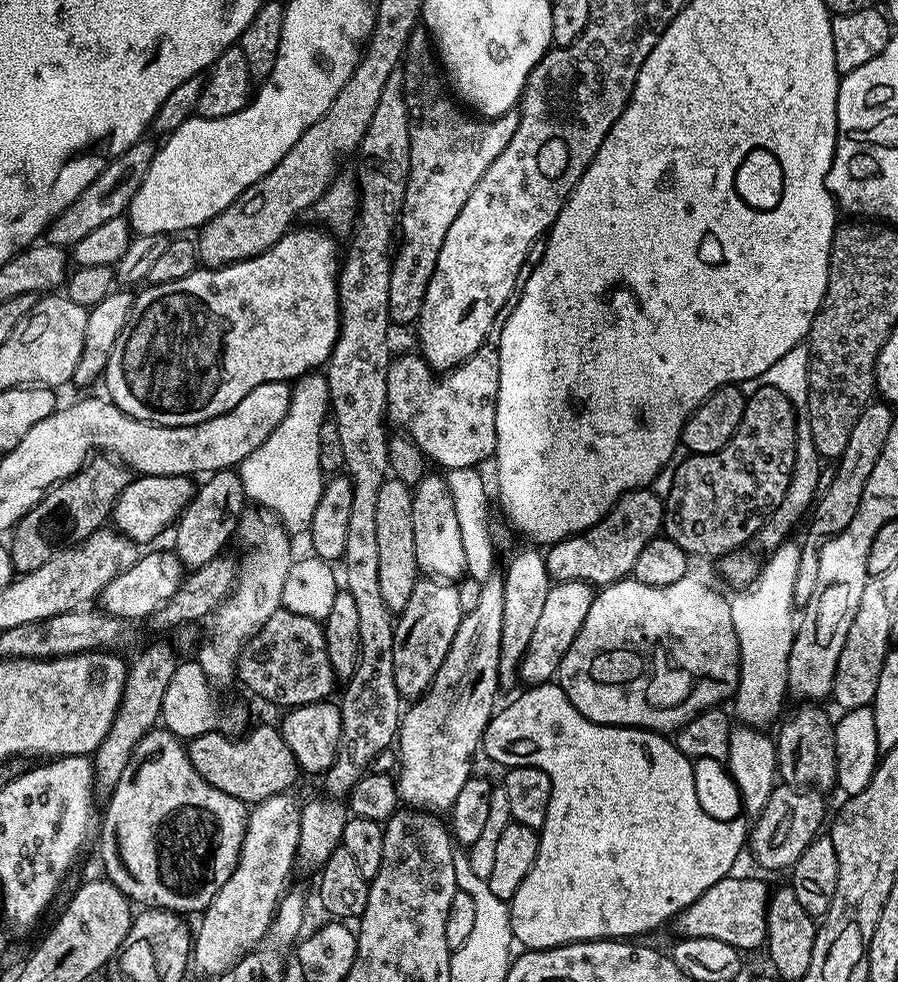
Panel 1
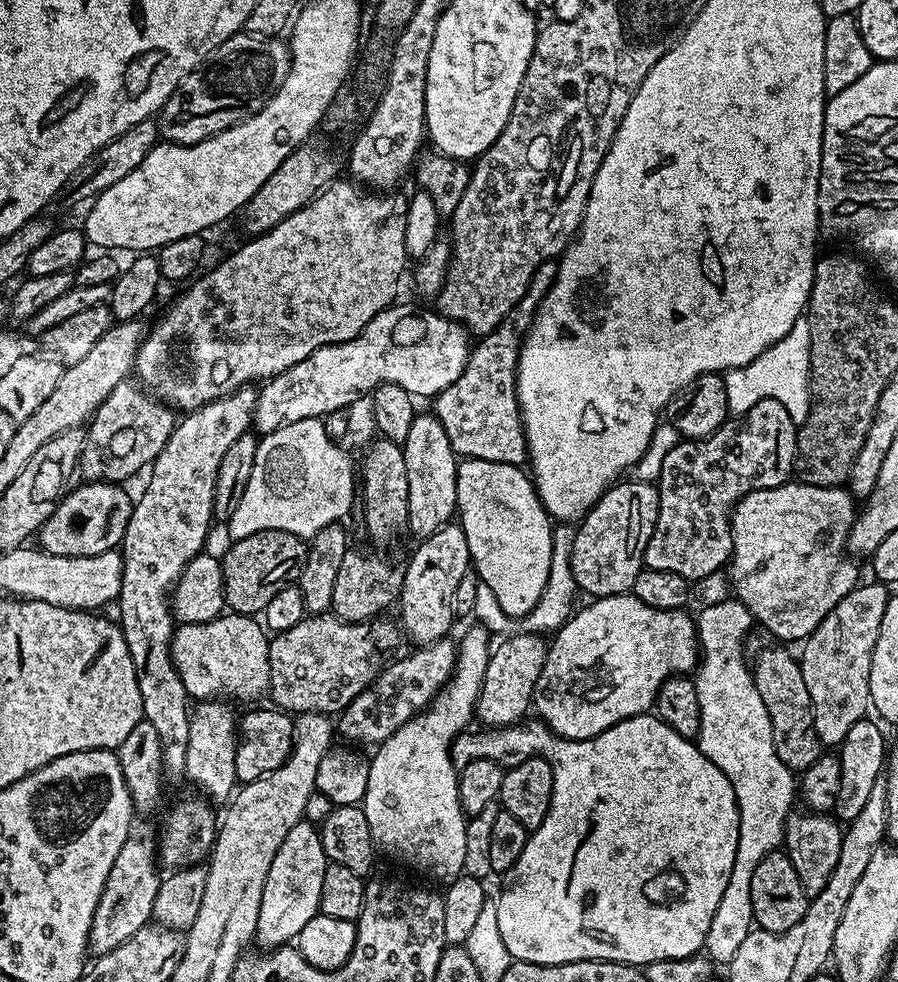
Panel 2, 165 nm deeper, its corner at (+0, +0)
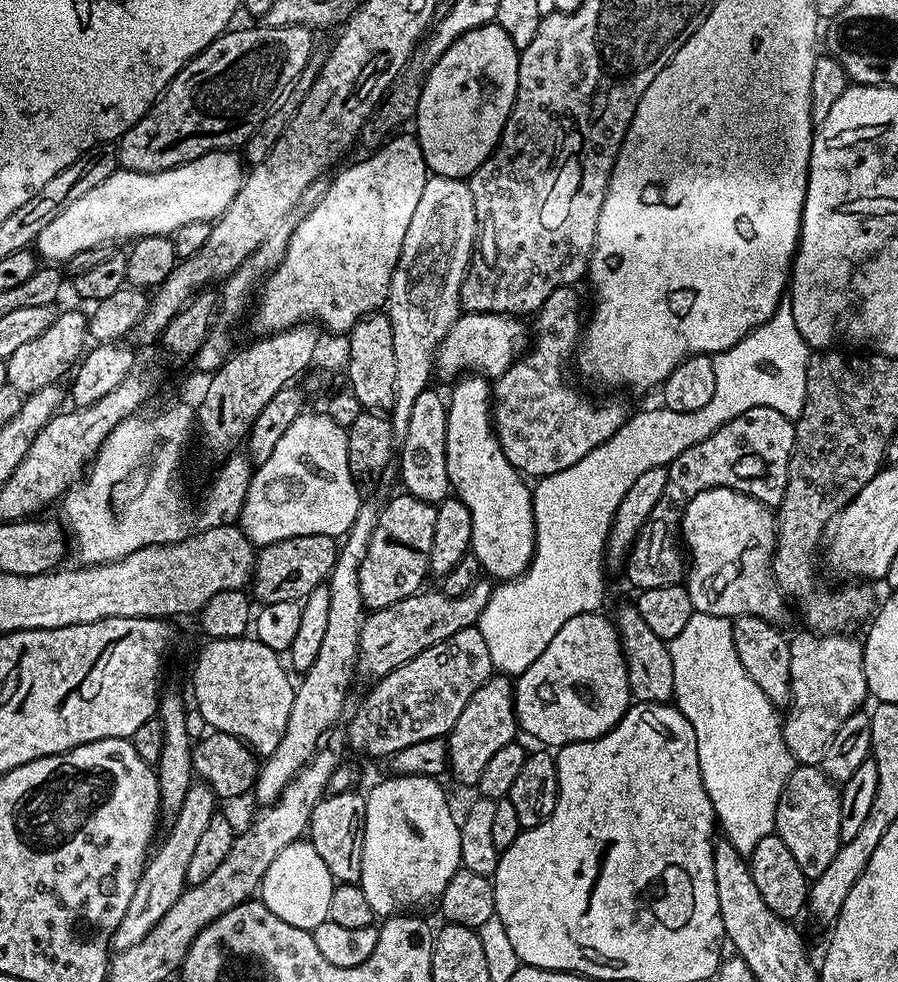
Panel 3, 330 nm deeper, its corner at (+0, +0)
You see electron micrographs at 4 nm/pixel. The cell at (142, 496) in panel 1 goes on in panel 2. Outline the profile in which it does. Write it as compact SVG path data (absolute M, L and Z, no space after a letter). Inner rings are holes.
M84 482L81 488L69 491L40 527L39 547L55 556L93 556L119 549L124 543L134 503L124 488L127 487L116 482Z

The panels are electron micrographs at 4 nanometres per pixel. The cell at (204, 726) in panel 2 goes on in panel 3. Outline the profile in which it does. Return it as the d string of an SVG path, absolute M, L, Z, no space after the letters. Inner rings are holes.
M203 782L193 783L190 790L186 790L186 802L174 814L172 825L164 836L164 841L151 853L150 859L144 865L144 872L140 875L138 886L130 898L130 906L126 906L126 914L116 926L115 932L111 933L110 944L113 949L123 950L134 946L134 942L142 942L154 926L178 902L178 898L184 892L188 879L186 869L190 866L190 857L199 841L200 835L206 831L206 826L212 816L217 815L218 798L212 789Z

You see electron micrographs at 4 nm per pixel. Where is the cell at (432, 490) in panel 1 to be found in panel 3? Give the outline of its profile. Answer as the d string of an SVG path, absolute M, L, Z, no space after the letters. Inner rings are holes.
M428 387L418 398L414 398L414 410L410 414L410 426L406 426L406 438L398 444L398 464L400 460L400 480L404 483L403 491L427 504L437 505L448 499L452 483L446 474L446 426L448 425L448 406L445 397L435 392L435 387Z

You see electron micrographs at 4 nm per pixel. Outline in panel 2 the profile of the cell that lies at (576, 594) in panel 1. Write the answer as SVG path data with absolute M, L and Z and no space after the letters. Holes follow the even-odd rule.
M523 630L517 632L517 636L504 638L509 640L502 641L500 648L499 644L493 647L486 666L486 678L482 678L475 719L492 730L519 724L529 715L538 686L538 674L542 674L542 666L548 657L549 641L543 635Z

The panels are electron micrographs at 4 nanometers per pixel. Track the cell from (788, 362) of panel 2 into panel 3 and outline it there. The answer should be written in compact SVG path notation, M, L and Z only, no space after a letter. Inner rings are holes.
M781 299L779 306L776 307L775 314L767 322L755 328L753 332L748 333L746 338L742 338L732 348L728 348L725 352L715 353L714 378L718 383L714 385L714 398L710 398L710 402L706 402L706 406L702 406L702 410L675 412L669 408L657 406L657 408L650 409L649 412L640 412L637 416L636 413L629 415L625 424L602 446L590 450L590 454L586 454L586 458L582 458L582 462L574 462L574 466L570 466L570 470L562 470L553 476L545 476L537 483L540 485L535 485L532 494L532 509L536 519L536 552L532 556L532 563L528 565L528 569L521 576L516 577L514 580L497 583L493 587L490 594L490 602L486 602L486 610L482 610L480 615L478 627L482 638L486 638L486 646L490 650L490 662L497 673L509 678L521 676L538 658L538 654L542 654L542 650L546 650L546 646L550 646L550 641L553 640L554 634L558 634L558 630L562 630L562 626L566 626L566 622L570 622L570 618L574 618L577 612L581 611L582 604L580 604L580 600L600 600L603 598L606 545L612 519L618 510L618 502L622 502L622 498L626 498L626 490L630 490L630 486L634 486L634 482L638 482L638 478L642 478L642 474L646 474L646 470L650 470L654 466L667 466L671 464L674 458L678 458L678 454L682 454L682 450L690 450L690 446L710 438L710 434L714 434L714 430L718 430L726 422L730 422L735 416L751 408L773 408L778 410L778 414L789 418L795 418L802 414L802 406L806 402L806 370L808 369L809 355L809 346L802 338L802 334L798 334L798 326L794 324L791 299Z

